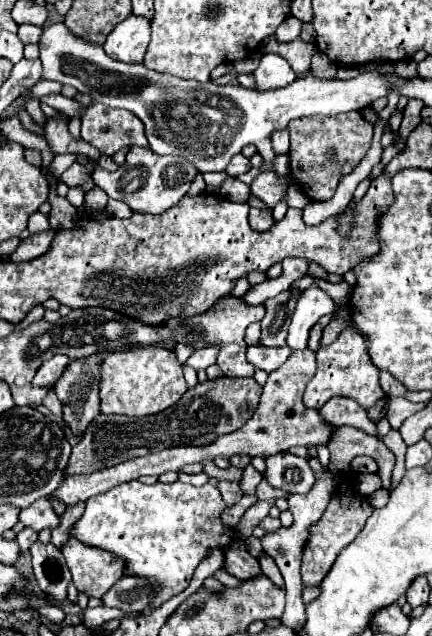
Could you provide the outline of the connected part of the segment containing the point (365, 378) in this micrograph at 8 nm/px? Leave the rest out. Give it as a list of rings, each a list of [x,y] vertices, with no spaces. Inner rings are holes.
[[[344,329],[330,347],[318,349],[316,363],[316,375],[308,381],[304,391],[304,405],[310,409],[320,409],[330,397],[350,397],[364,411],[368,411],[372,405],[376,405],[376,401],[384,399],[384,391],[380,389],[380,369],[372,365],[364,347],[364,339],[356,331]]]

